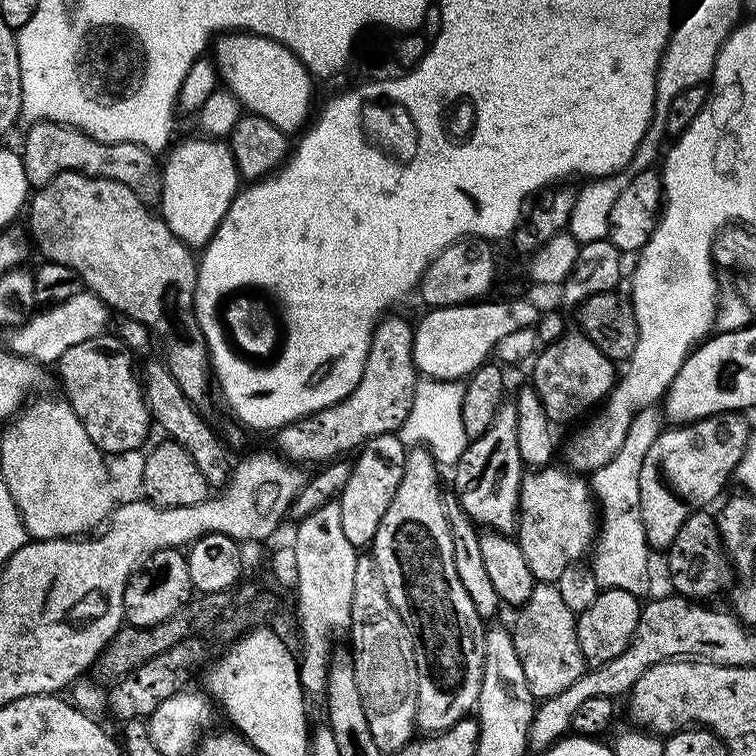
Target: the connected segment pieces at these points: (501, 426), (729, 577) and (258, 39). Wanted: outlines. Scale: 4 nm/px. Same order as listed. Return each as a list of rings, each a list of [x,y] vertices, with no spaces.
[[[505,402],[500,405],[500,408],[494,414],[494,422],[486,430],[486,434],[482,434],[477,438],[477,440],[471,441],[469,443],[468,449],[462,454],[462,458],[455,464],[454,472],[456,472],[456,477],[453,478],[452,484],[456,487],[456,496],[454,496],[455,503],[460,505],[460,508],[466,513],[470,519],[472,519],[473,524],[479,526],[484,530],[495,530],[498,532],[503,532],[505,534],[512,534],[517,531],[518,528],[518,513],[520,510],[520,482],[522,477],[526,472],[526,465],[520,461],[520,455],[518,454],[518,434],[516,433],[516,406],[515,403]]]
[[[697,510],[688,515],[674,542],[667,548],[666,559],[674,582],[674,592],[687,596],[689,600],[707,601],[707,596],[716,596],[724,587],[727,589],[733,583],[732,566],[724,554],[716,517],[711,511]]]
[[[229,32],[215,44],[214,63],[223,87],[233,92],[251,115],[266,118],[285,134],[299,133],[305,127],[312,108],[313,77],[297,56],[286,46],[252,32]]]

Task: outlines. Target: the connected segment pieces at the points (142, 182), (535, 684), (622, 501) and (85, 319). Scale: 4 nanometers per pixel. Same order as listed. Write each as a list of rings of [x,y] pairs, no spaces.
[[[41,120],[29,128],[32,129],[24,136],[22,155],[26,178],[33,189],[40,188],[63,172],[81,172],[87,176],[101,176],[122,182],[122,186],[130,186],[130,190],[134,190],[134,194],[138,194],[138,198],[142,198],[149,206],[159,201],[162,168],[159,163],[156,165],[157,157],[142,146],[130,142],[107,144],[87,136],[77,128],[56,124],[52,120]]]
[[[552,582],[537,583],[536,588],[530,594],[530,598],[519,609],[520,617],[516,625],[511,625],[514,650],[518,650],[518,659],[522,662],[522,671],[526,674],[526,682],[530,686],[533,697],[537,701],[550,698],[554,694],[562,694],[566,686],[578,682],[578,678],[586,671],[586,661],[582,650],[578,646],[578,634],[576,633],[577,613],[569,610],[559,593],[557,585]]]
[[[659,403],[640,408],[631,420],[626,440],[619,447],[618,454],[606,466],[591,473],[590,487],[598,503],[601,520],[595,549],[597,563],[594,561],[592,567],[601,589],[622,589],[638,598],[647,597],[650,590],[648,570],[650,549],[645,534],[645,524],[641,520],[638,479],[646,453],[657,440],[664,423],[663,407]]]
[[[82,290],[74,294],[74,298],[66,298],[66,302],[44,306],[28,321],[13,327],[7,333],[7,351],[16,356],[24,356],[28,360],[35,360],[41,366],[55,365],[62,354],[70,346],[78,346],[78,342],[86,342],[90,338],[101,335],[108,324],[110,308],[92,292]]]

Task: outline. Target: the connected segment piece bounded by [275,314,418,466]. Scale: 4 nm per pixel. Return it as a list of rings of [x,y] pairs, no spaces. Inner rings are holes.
[[[396,314],[385,315],[372,331],[372,341],[366,358],[362,361],[358,382],[353,384],[344,399],[336,401],[329,408],[303,416],[293,424],[285,424],[275,433],[277,444],[275,447],[285,460],[301,466],[309,466],[308,464],[323,466],[348,454],[344,452],[355,453],[367,440],[378,434],[399,433],[401,426],[406,422],[406,414],[410,414],[410,406],[414,406],[414,390],[418,383],[418,371],[412,357],[412,343],[415,338],[413,321],[408,321],[404,316],[392,315]]]

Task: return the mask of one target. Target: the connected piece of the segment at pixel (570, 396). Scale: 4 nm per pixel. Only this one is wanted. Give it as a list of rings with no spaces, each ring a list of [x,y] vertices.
[[[579,330],[565,331],[553,344],[543,345],[530,367],[531,387],[535,388],[538,398],[542,398],[546,414],[557,425],[587,417],[612,391],[618,379],[618,368],[614,361],[602,354],[602,350],[598,350],[598,346],[594,346],[594,342],[590,342],[590,338],[586,338]]]

